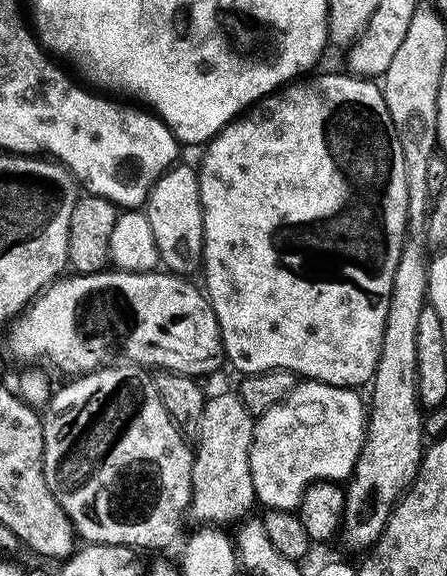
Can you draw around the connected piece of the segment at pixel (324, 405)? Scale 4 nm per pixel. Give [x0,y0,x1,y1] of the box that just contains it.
[251,380,367,511]

